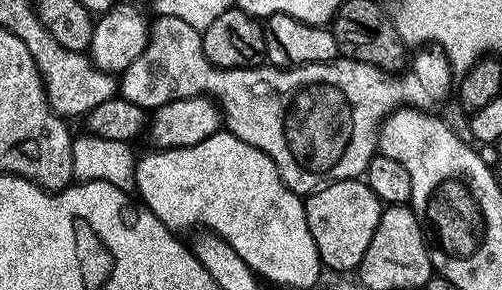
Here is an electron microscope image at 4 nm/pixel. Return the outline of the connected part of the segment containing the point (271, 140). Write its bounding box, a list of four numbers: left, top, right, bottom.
[118,16,454,196]

